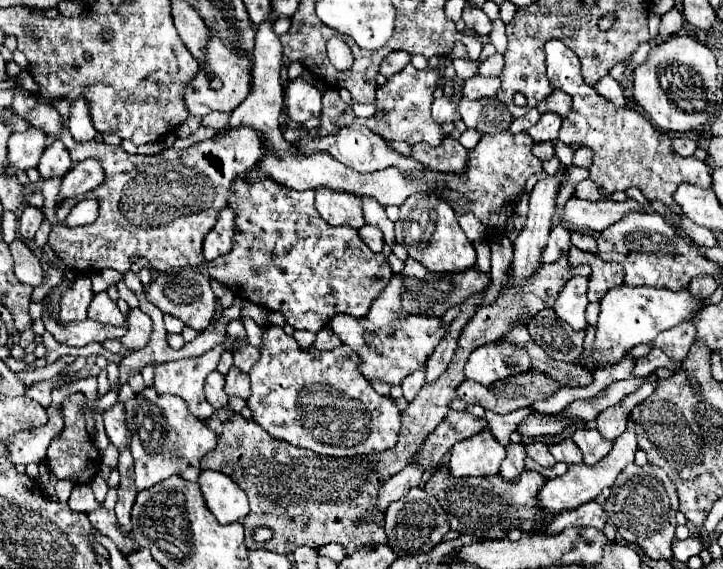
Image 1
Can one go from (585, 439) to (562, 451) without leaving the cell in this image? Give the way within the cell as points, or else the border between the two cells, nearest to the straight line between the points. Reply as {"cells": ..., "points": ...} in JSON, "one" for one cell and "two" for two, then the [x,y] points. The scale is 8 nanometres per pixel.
{"cells":"two","points":[[570,435],[573,439],[573,442],[577,444],[577,446],[580,448],[580,451],[582,452],[583,463]]}

